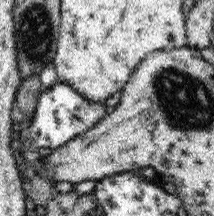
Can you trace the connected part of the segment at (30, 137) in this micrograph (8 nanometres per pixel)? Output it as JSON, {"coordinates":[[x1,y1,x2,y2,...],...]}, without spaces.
{"coordinates":[[55,83,53,87,41,91,37,111,33,113,31,123,22,126,19,141,26,149,34,151,36,148,47,148,52,151,76,139,78,135,89,131,91,127,100,123,109,113,104,103,92,103,80,95,67,83]]}

